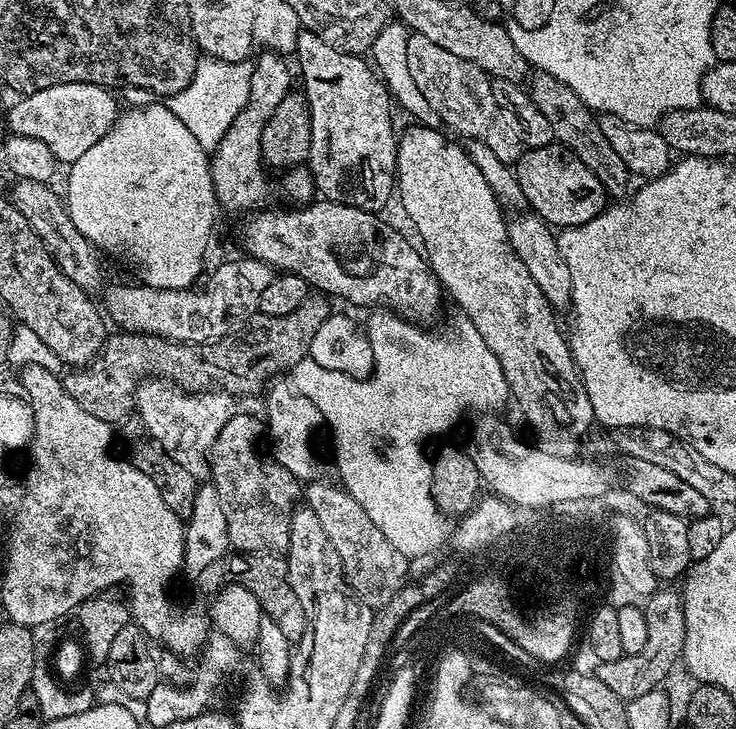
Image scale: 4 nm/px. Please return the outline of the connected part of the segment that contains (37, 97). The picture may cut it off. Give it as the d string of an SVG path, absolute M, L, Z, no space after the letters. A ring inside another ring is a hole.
M82 82L59 83L58 86L50 86L45 90L27 93L23 95L18 104L14 105L8 116L10 118L11 133L16 136L30 137L48 145L53 156L59 163L71 164L90 146L94 146L112 128L118 115L116 100L107 88L99 88L96 84L83 84Z

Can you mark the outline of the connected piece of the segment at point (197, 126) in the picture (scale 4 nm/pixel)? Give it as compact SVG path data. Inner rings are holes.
M201 59L196 65L196 73L190 86L167 97L168 109L178 118L182 118L186 130L190 130L194 138L198 138L198 146L211 154L222 142L223 135L234 122L234 118L238 118L238 114L247 109L251 77L251 63L236 64L226 60Z

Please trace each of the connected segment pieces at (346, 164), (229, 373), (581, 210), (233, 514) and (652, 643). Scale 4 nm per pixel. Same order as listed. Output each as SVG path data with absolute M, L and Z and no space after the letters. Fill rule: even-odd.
M307 30L301 31L296 39L295 56L300 63L300 72L304 75L302 91L312 111L312 145L307 163L315 180L315 191L323 199L333 200L336 204L348 204L351 208L364 208L367 212L379 213L380 208L387 206L391 196L393 199L394 181L397 179L398 132L392 129L394 100L387 84L367 59L350 52L339 52Z
M309 294L294 314L257 315L243 330L212 344L181 344L120 330L117 336L105 339L100 353L90 363L63 373L64 389L86 414L94 414L94 418L113 426L133 411L134 393L145 378L163 378L185 390L208 390L215 385L233 398L263 393L273 380L291 373L294 365L309 359L314 334L334 312L328 304L329 297Z
M553 142L541 148L529 148L516 161L514 171L526 204L547 224L557 229L576 228L593 220L609 207L610 197L602 182L570 149Z
M240 410L222 426L210 453L210 483L222 498L229 542L235 551L284 554L290 542L288 517L301 499L302 484L267 451L264 453L260 443L266 440L266 424L257 416Z
M657 587L653 596L643 601L642 607L646 614L647 637L646 646L642 654L623 656L614 662L605 664L597 663L594 674L618 694L618 698L625 702L634 698L642 698L642 694L650 694L661 687L660 683L672 672L672 667L684 655L684 643L686 642L686 622L684 621L684 606L679 591L671 592L671 587Z

